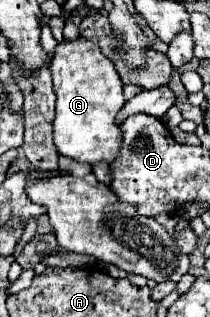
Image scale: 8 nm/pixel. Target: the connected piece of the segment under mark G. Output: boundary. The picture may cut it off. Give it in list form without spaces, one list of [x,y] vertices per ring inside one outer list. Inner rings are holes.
[[[78,36],[76,40],[62,40],[52,56],[50,64],[56,100],[54,120],[54,144],[60,154],[78,162],[108,162],[112,164],[122,144],[120,126],[114,124],[116,114],[126,104],[122,94],[122,80],[114,64],[102,54],[102,50]]]

